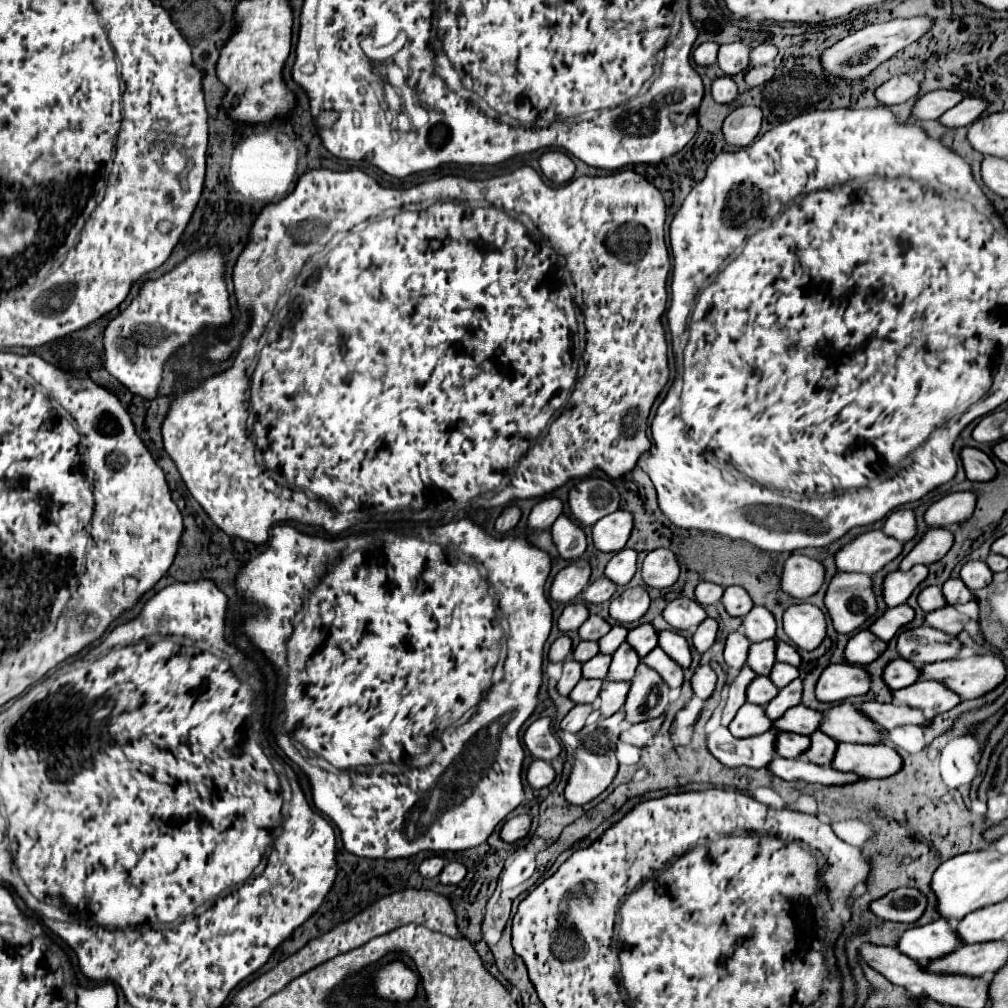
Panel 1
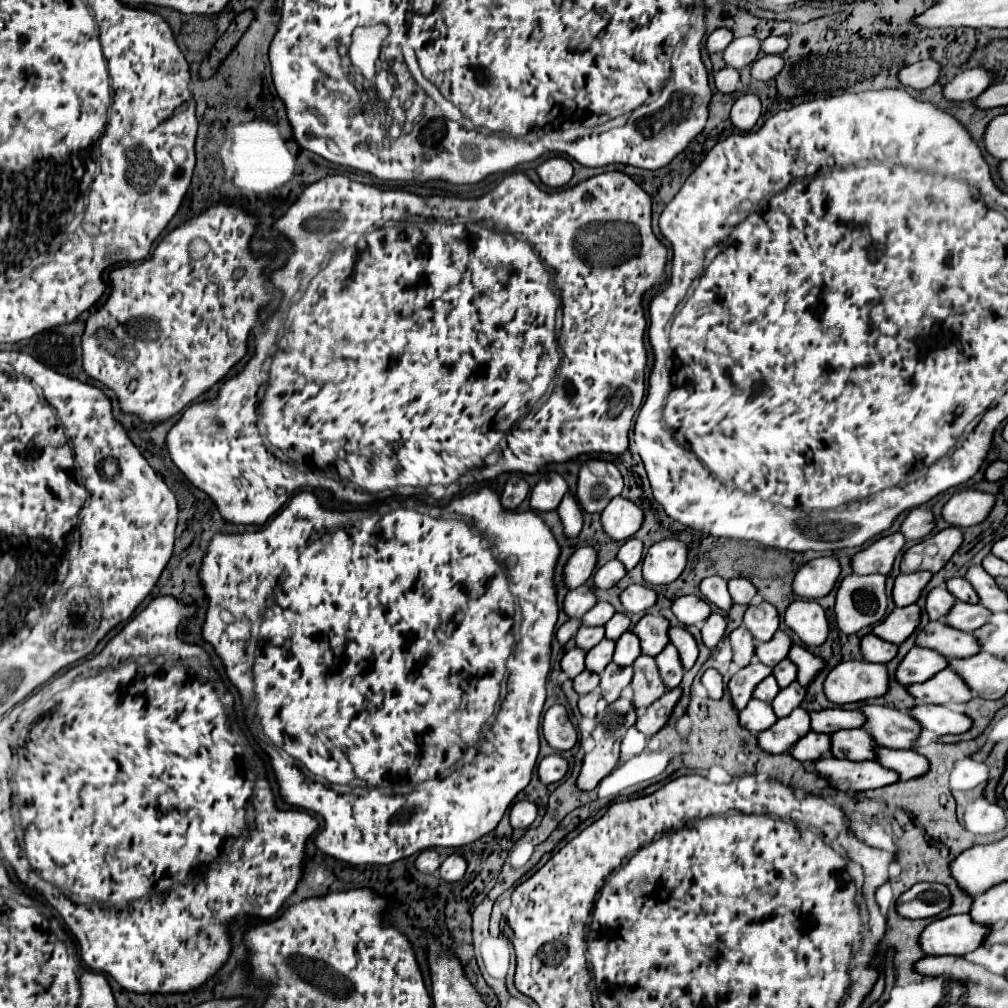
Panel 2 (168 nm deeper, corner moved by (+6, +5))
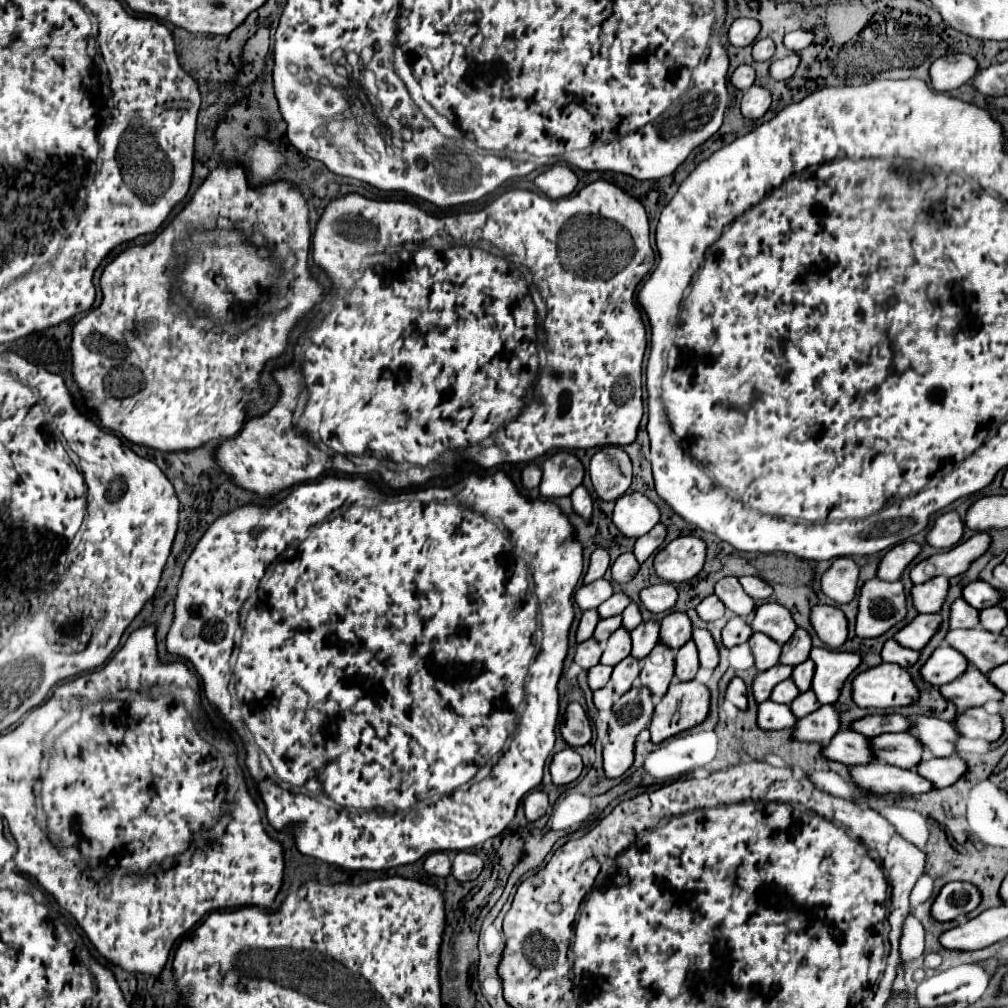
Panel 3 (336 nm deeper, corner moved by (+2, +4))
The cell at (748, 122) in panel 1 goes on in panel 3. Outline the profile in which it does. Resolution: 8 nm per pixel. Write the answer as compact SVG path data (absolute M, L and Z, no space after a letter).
M751 85L741 99L741 113L747 119L761 119L771 105L771 93L765 87Z

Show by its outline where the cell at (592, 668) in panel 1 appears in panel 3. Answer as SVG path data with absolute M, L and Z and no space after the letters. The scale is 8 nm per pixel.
M621 627L609 637L603 657L601 657L601 663L617 665L621 659L629 657L629 653L631 653L631 635L629 635L629 631L625 631L625 627Z

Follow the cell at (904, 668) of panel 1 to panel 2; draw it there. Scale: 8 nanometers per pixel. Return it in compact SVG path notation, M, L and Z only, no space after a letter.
M915 646L907 652L907 656L897 666L895 678L903 686L915 684L915 682L925 682L943 668L947 668L947 660L943 656L935 654L933 650Z

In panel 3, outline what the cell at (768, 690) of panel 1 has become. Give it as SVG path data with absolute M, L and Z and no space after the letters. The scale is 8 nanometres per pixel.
M787 679L787 681L779 683L779 685L773 689L771 699L773 699L775 703L787 703L787 705L789 705L797 695L799 695L797 685L795 685L791 679Z

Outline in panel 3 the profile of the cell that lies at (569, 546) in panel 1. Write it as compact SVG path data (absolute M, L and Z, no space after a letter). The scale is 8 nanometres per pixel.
M579 485L579 487L573 489L573 493L571 493L571 501L573 501L573 509L575 509L581 517L585 517L585 519L591 517L593 499L591 499L589 491L585 489L585 485Z

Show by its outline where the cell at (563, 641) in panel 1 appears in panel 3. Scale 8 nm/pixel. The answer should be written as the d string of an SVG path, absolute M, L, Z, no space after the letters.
M589 609L589 611L585 611L585 613L583 613L583 617L581 617L581 621L579 621L577 633L575 633L577 643L581 643L581 641L589 639L589 637L593 635L593 631L595 631L597 623L599 623L599 613L597 613L597 609Z

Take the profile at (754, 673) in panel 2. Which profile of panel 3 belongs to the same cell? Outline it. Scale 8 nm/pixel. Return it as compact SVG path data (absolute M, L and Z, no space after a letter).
M777 665L777 667L771 667L769 671L763 671L763 673L757 673L755 681L753 681L753 697L761 703L761 701L767 701L773 687L785 679L791 677L791 671L793 667L791 665Z

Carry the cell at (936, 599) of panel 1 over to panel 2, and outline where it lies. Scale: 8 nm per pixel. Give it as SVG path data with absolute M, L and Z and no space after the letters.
M933 588L925 598L925 610L931 620L941 620L949 612L953 602L955 598L949 594L947 588Z

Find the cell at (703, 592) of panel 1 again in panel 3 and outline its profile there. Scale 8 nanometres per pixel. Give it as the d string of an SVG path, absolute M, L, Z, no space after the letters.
M725 577L715 585L715 595L725 603L729 611L739 617L749 617L755 609L755 599L745 595L737 577Z

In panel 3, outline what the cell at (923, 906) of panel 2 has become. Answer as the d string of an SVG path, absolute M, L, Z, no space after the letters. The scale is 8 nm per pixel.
M953 881L939 891L937 899L933 901L931 915L937 921L953 921L957 915L971 913L979 903L981 893L977 891L977 887L965 881Z

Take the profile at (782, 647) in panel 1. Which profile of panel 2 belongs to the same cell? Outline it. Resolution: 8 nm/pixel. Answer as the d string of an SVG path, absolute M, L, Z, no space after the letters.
M791 646L787 658L797 666L797 670L799 670L797 680L801 682L801 686L807 686L817 676L817 672L823 668L823 660L817 658L817 656L813 656L803 646Z

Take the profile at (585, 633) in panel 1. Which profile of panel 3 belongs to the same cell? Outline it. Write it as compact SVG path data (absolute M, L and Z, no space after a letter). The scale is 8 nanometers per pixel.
M613 593L605 603L601 603L597 607L599 615L605 619L605 617L613 617L613 615L619 615L623 613L623 609L631 603L631 599L625 595L625 593Z

